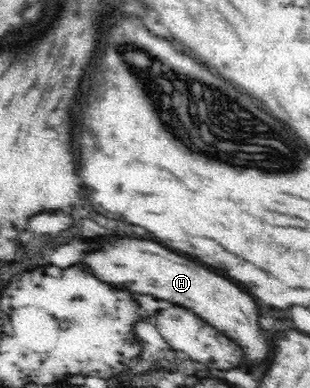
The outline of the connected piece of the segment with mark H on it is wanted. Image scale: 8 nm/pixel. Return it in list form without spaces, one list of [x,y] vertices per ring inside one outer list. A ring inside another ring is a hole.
[[[104,236],[96,238],[94,244],[94,250],[84,255],[84,264],[88,264],[96,278],[108,282],[114,288],[149,294],[190,310],[243,348],[246,370],[249,372],[256,370],[258,363],[264,362],[262,356],[266,356],[267,340],[263,338],[265,332],[258,323],[260,312],[256,310],[252,296],[240,290],[240,284],[234,286],[206,266],[174,254],[154,240]]]

